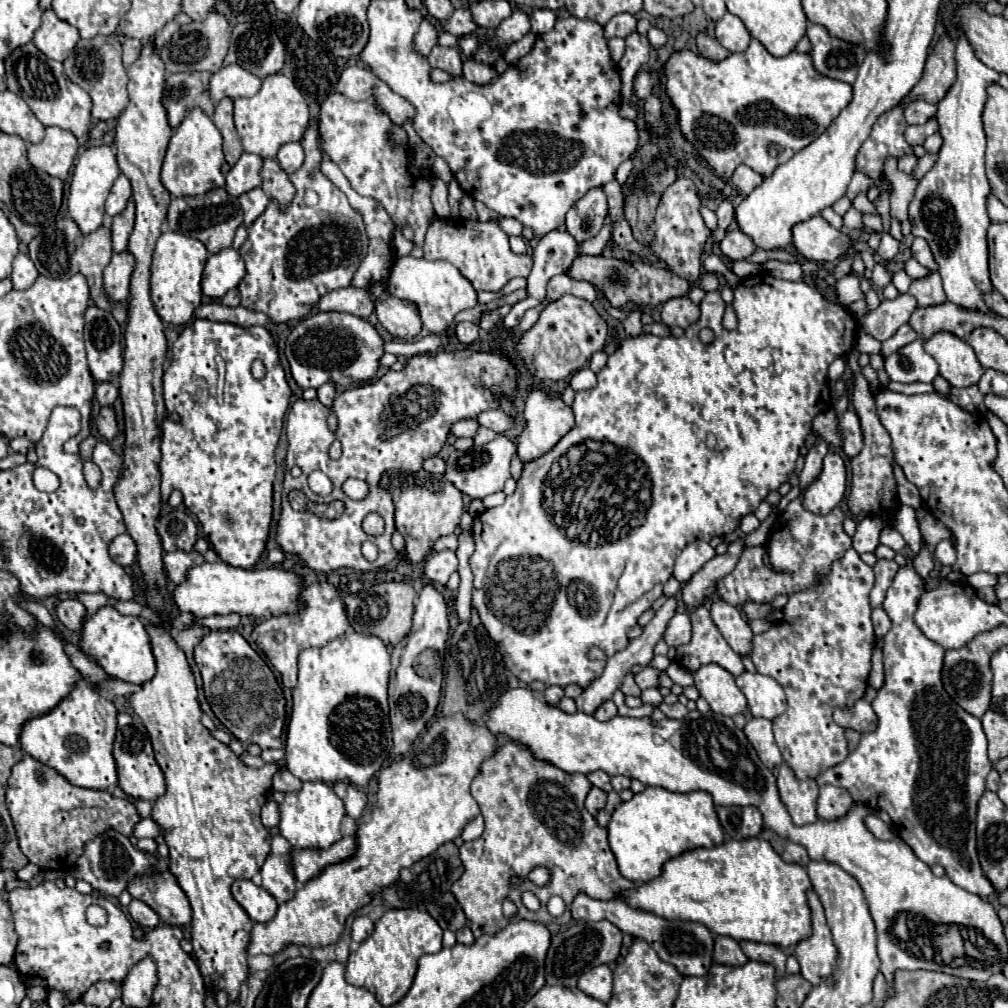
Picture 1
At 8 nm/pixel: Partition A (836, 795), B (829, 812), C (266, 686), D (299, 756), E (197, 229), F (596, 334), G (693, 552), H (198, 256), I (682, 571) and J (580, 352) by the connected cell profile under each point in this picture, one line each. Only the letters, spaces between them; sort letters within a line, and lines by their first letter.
A B
C
D
E
F J
G I
H

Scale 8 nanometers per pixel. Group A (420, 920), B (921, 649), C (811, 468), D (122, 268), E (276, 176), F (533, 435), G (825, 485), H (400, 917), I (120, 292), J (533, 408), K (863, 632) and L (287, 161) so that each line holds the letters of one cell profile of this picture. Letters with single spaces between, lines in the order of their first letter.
A H
B
C
D I
E
F J
G
K
L

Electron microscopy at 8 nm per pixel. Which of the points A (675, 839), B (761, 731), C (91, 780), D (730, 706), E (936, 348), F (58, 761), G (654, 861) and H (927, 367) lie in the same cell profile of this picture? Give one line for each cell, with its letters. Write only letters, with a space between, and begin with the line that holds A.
A G
B
C F
D
E
H

